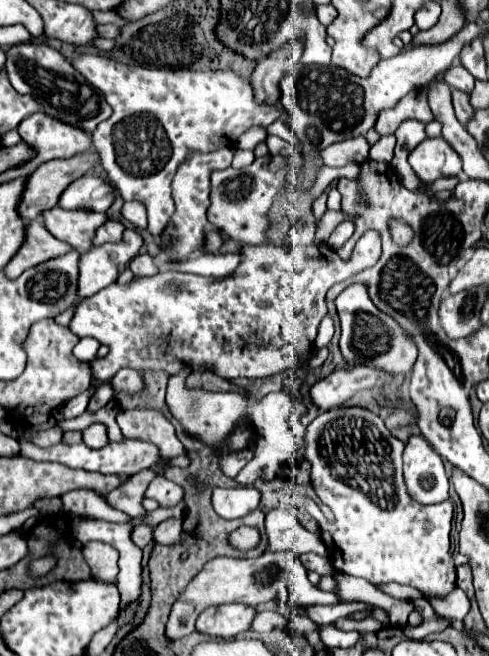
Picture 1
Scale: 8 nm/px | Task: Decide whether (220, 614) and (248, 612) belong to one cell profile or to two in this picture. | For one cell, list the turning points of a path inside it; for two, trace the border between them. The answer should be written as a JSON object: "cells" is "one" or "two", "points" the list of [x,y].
{"cells":"one","points":[[234,611]]}

